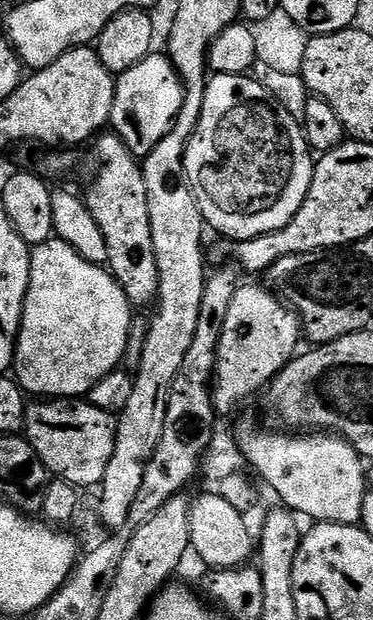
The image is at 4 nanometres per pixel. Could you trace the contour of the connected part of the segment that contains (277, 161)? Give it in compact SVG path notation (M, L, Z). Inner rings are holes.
M214 74L207 81L204 92L204 108L200 112L198 127L195 128L194 134L190 137L190 143L186 145L186 175L194 193L194 199L198 202L198 207L202 213L203 223L209 229L211 226L216 233L222 234L218 236L226 240L247 242L250 238L264 236L268 232L276 232L280 228L284 228L294 219L296 212L300 212L300 208L308 196L308 188L312 184L312 176L314 175L315 161L315 155L312 153L309 144L306 143L306 136L302 132L301 121L294 118L292 112L288 112L288 108L284 108L277 102L260 83L254 81L253 77L246 74Z

